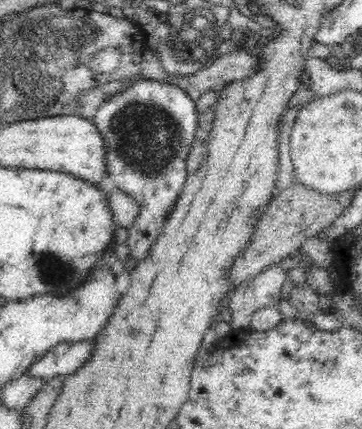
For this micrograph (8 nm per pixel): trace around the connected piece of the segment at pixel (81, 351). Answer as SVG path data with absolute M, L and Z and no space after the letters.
M94 340L57 344L37 362L34 362L25 376L47 379L58 376L68 377L92 356L94 344L96 344Z

